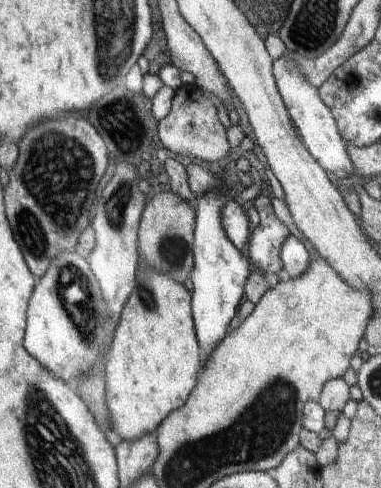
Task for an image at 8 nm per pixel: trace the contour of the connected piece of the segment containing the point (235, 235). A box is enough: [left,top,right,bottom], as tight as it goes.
[220,199,250,251]

